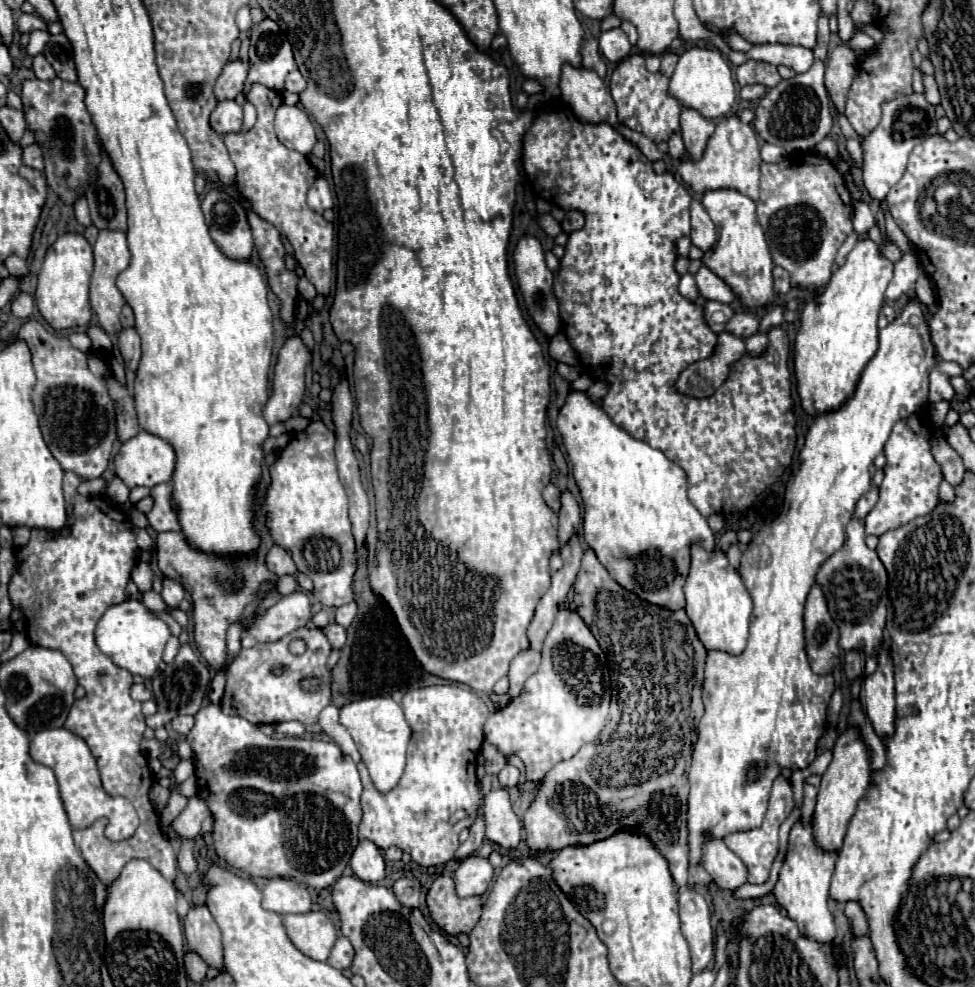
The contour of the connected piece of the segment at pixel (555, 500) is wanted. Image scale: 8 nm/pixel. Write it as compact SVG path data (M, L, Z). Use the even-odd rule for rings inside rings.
M546 485L544 491L542 491L542 497L546 501L546 505L552 509L552 511L558 511L560 509L560 489L556 485Z

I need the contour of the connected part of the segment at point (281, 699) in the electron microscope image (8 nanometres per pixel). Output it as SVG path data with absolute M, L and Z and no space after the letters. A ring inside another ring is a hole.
M308 627L298 629L276 643L264 643L252 649L240 649L236 659L228 667L224 697L226 701L230 697L232 705L228 707L228 703L224 703L224 711L240 715L252 721L254 725L260 725L260 723L276 725L282 721L300 721L304 725L318 723L320 711L330 703L330 671L326 667L330 651L332 647L328 639L324 637L324 633L320 629L308 629ZM292 639L302 639L306 643L306 653L292 655L288 649ZM276 665L282 667L280 675L272 673L272 667ZM306 677L318 677L320 689L304 691L300 681Z

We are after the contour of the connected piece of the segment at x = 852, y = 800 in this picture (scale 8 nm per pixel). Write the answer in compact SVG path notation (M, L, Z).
M846 729L838 737L832 753L834 753L834 759L830 767L826 769L826 773L822 775L822 783L818 789L818 803L816 803L814 819L812 819L814 841L824 851L840 851L848 823L856 811L860 797L864 795L864 789L868 787L870 773L872 773L870 761L868 761L868 749L864 749L864 743L860 741L860 735L856 733L856 729Z

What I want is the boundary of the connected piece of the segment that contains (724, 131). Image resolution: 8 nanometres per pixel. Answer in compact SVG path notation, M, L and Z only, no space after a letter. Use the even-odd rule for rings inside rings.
M724 117L724 121L716 123L716 131L706 145L704 157L700 161L682 161L678 173L696 193L706 193L710 189L736 189L752 201L758 201L760 163L760 145L754 129L744 123L740 129L738 117Z

